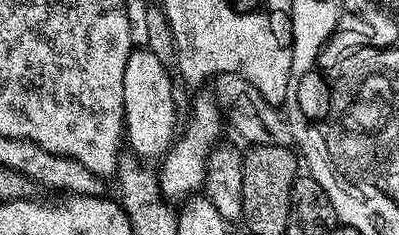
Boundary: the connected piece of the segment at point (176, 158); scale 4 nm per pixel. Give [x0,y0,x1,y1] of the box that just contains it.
[158,92,226,200]

